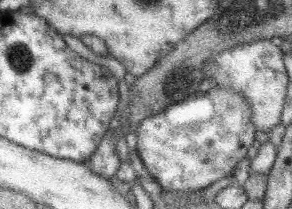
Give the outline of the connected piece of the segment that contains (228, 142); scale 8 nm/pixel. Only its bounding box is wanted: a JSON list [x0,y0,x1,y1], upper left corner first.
[135,86,255,193]

